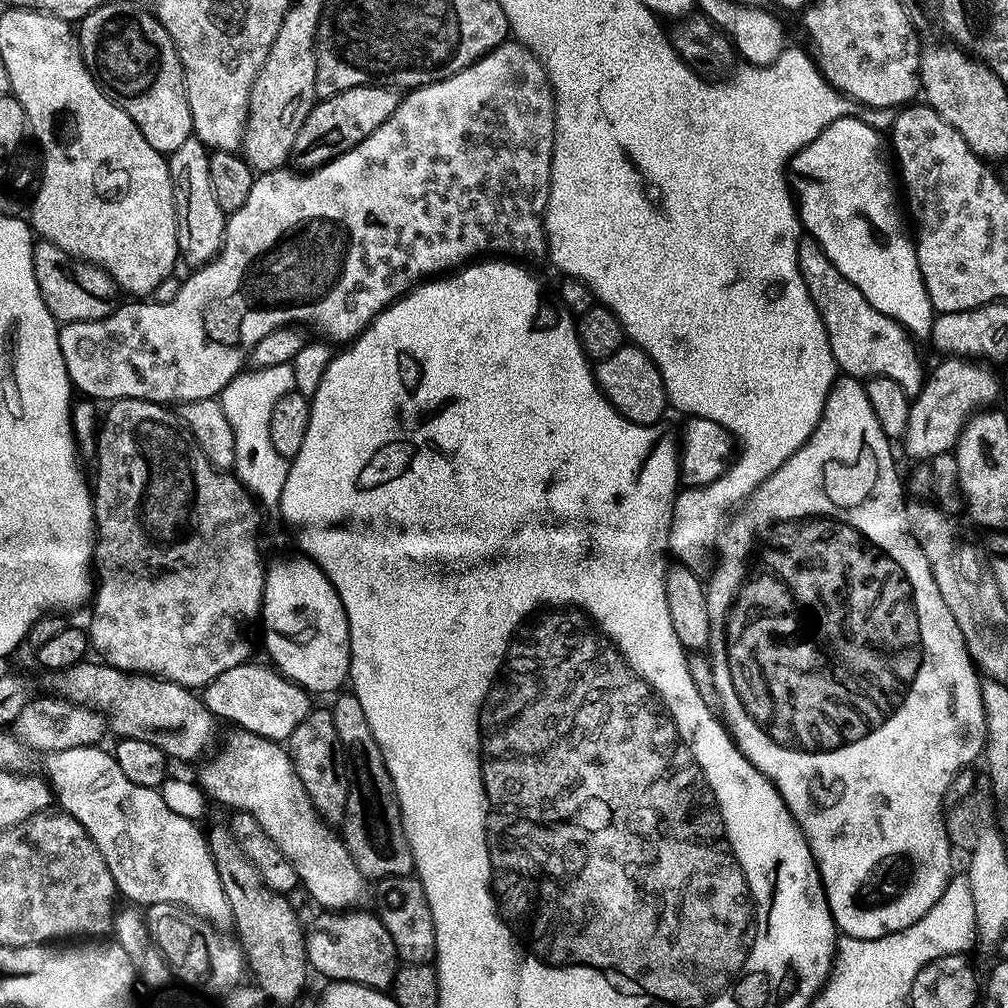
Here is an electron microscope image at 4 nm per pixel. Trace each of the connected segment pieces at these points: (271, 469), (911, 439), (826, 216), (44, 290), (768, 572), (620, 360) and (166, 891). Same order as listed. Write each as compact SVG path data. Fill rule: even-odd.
M283 364L241 371L218 397L234 438L234 475L265 509L279 509L290 463L289 457L278 454L278 450L274 450L274 442L270 442L270 410L274 410L274 402L278 402L278 398L293 389L295 376L292 366Z
M944 358L939 362L933 372L931 369L927 373L920 393L907 405L902 420L904 448L916 462L930 462L936 455L952 452L969 416L995 405L1000 396L1000 384L987 363L963 358Z
M840 116L832 120L830 126L826 126L826 130L814 138L814 142L793 156L790 187L796 210L800 214L803 231L820 243L822 250L826 250L826 258L830 258L837 270L854 286L858 286L858 290L862 290L866 302L870 302L874 310L882 310L882 314L897 320L913 337L927 337L932 330L934 309L918 266L916 245L910 232L908 236L904 229L905 213L901 201L900 204L896 201L898 184L894 179L894 164L886 151L885 137L883 140L878 129L871 128L858 116Z
M37 239L33 243L32 265L38 290L42 294L42 302L46 302L46 310L50 310L50 314L60 324L106 318L117 303L116 283L102 268L97 264L88 263L87 260L81 260L79 256L66 254L66 250L54 246L49 240Z
M837 375L824 402L818 426L807 442L793 456L786 458L786 462L782 462L782 466L752 493L752 521L748 524L748 533L741 540L732 540L728 545L723 545L724 553L721 556L719 553L711 569L712 577L706 580L710 610L710 638L706 655L712 661L716 698L723 723L742 755L775 786L788 805L788 813L796 819L801 834L808 839L816 868L820 871L820 882L824 885L824 897L828 899L828 908L832 911L832 920L845 937L853 940L877 940L906 930L914 926L918 918L925 916L938 898L942 898L954 872L954 849L948 840L944 795L954 774L981 759L985 738L983 702L980 698L982 682L978 669L968 654L968 647L964 645L962 634L954 622L954 614L950 614L946 602L942 602L942 594L938 594L934 574L930 574L930 562L926 562L926 554L916 540L910 508L904 505L906 488L903 483L900 485L888 435L880 424L874 406L870 406L864 384L855 376ZM896 848L908 848L908 852L916 856L916 884L912 884L912 888L908 888L908 892L904 892L896 904L888 904L888 908L876 908L876 912L856 912L856 908L852 908L852 888L860 884L860 876L864 876L868 860L872 860L872 856L880 856L880 852L896 852Z
M635 346L620 348L614 354L610 354L610 358L599 361L595 365L594 375L596 384L604 393L604 397L631 424L656 426L661 423L660 419L664 416L664 408L669 407L668 395L655 362L641 348Z
M89 746L54 752L45 759L48 761L44 768L48 771L46 779L54 793L55 803L78 818L86 834L94 838L98 850L102 850L102 858L106 858L106 866L110 866L110 874L114 874L119 895L123 899L125 896L128 899L125 901L136 906L178 904L209 925L228 924L232 920L230 903L223 893L207 835L202 830L200 833L200 824L195 819L188 819L170 810L160 790L130 782L130 778L122 774L122 766L118 766L115 755L102 749L100 746Z

